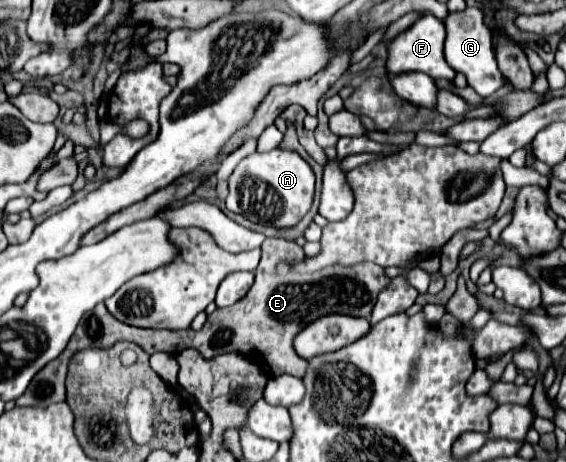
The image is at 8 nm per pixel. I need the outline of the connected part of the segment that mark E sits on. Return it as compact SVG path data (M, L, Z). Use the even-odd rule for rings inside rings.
M267 238L261 246L261 262L255 270L255 284L247 292L245 298L241 298L237 304L229 308L217 308L213 314L207 316L207 322L201 330L145 330L137 326L127 326L113 318L105 304L97 304L83 320L79 322L79 328L75 330L75 336L71 336L67 348L61 352L61 356L47 364L47 368L39 370L39 376L31 380L31 388L17 400L17 406L49 406L55 402L65 400L65 374L69 360L85 348L111 348L117 340L129 340L139 344L145 352L167 352L177 356L185 348L199 350L205 358L219 356L223 352L239 352L259 364L263 372L271 376L291 374L291 376L305 376L307 372L307 360L297 356L293 348L295 336L315 322L317 318L323 318L327 314L345 314L345 316L357 316L357 318L369 318L371 310L375 306L375 300L383 288L391 284L391 278L385 276L385 268L379 268L375 264L355 264L355 266L327 266L315 274L303 274L303 276L277 276L275 264L281 260L295 262L301 260L305 254L301 246L297 246L293 240L285 238Z

